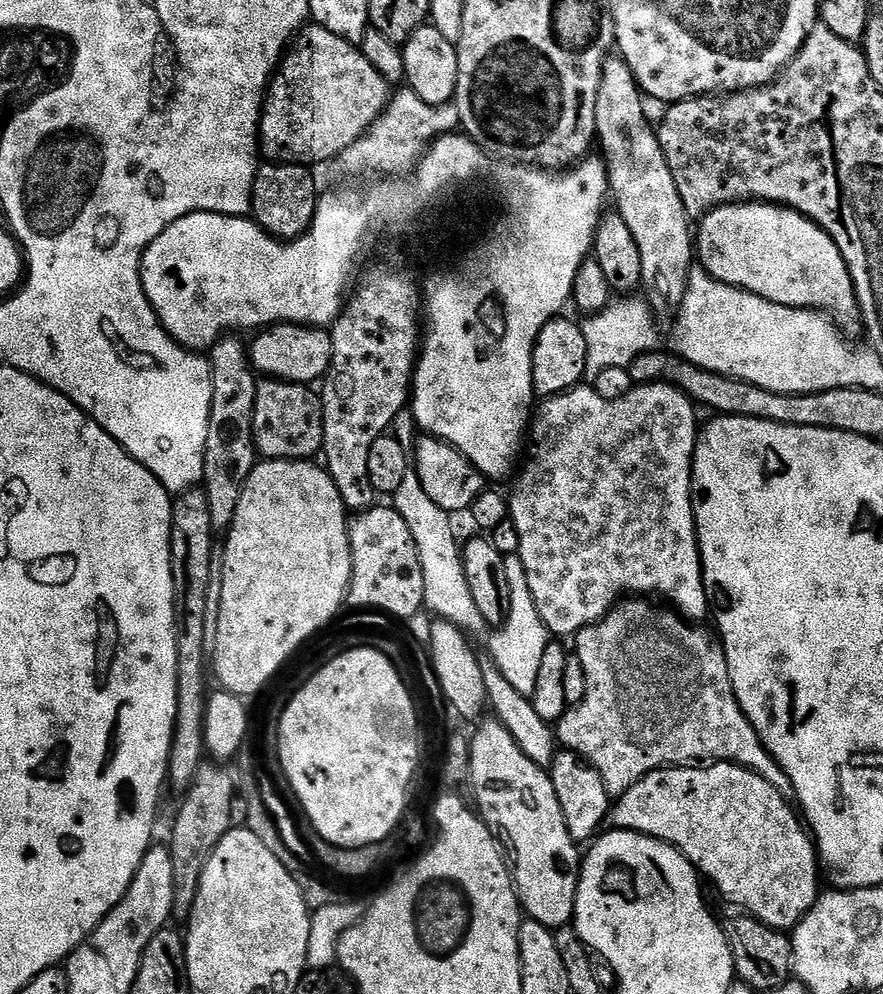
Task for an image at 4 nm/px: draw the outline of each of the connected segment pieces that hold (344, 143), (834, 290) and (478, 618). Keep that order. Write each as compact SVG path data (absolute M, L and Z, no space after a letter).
M309 23L300 29L296 39L292 41L288 51L284 53L284 58L281 60L279 68L276 69L276 75L273 76L272 83L268 86L268 95L264 97L264 112L260 116L260 151L263 159L268 162L303 164L305 166L324 164L327 160L335 161L348 147L367 134L368 128L382 115L389 101L390 86L386 82L386 78L382 78L378 74L378 70L374 70L374 66L370 66L370 62L366 62L364 53L357 45L338 38L338 34L330 34L330 30L326 30L321 24Z
M741 202L715 208L699 221L694 236L694 252L699 267L718 282L746 290L758 298L791 308L811 308L827 314L845 333L860 332L860 307L844 259L838 246L820 227L800 212L767 202Z
M410 470L404 481L398 485L394 494L394 507L398 514L402 514L402 518L406 518L406 526L410 526L410 534L414 534L414 546L418 546L418 562L422 562L422 582L426 582L424 608L432 611L433 617L449 620L451 624L457 624L469 633L485 631L482 614L478 614L478 606L474 606L474 598L470 598L470 586L466 586L462 548L458 540L456 544L452 524L448 521L451 520L449 513L441 510L430 499L430 494L422 490L422 482L416 471Z

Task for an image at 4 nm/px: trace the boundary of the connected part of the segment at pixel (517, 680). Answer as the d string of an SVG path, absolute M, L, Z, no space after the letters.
M519 555L505 557L506 579L510 582L512 605L508 621L488 640L487 655L502 670L506 682L518 690L518 694L531 697L534 685L538 682L538 665L542 662L542 650L550 642L550 633L538 614L538 606L534 606L534 594L530 594L530 582L526 579L526 570L522 566Z

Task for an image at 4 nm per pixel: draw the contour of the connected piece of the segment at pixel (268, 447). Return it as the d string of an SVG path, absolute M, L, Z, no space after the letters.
M264 378L257 383L252 433L257 453L266 460L306 460L321 455L324 447L324 406L306 384Z

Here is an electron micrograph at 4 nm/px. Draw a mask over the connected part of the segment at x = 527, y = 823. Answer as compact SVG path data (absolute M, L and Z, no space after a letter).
M495 718L488 719L485 719L479 725L481 728L470 736L470 791L476 795L475 807L478 809L478 815L510 853L512 883L516 885L516 896L520 899L523 915L553 930L569 927L576 915L582 852L576 849L579 848L578 842L570 834L570 830L566 830L566 818L562 814L558 794L554 794L551 775L534 762L530 762L526 754L522 754L518 742L510 738L510 730L506 730L506 726L502 726Z

